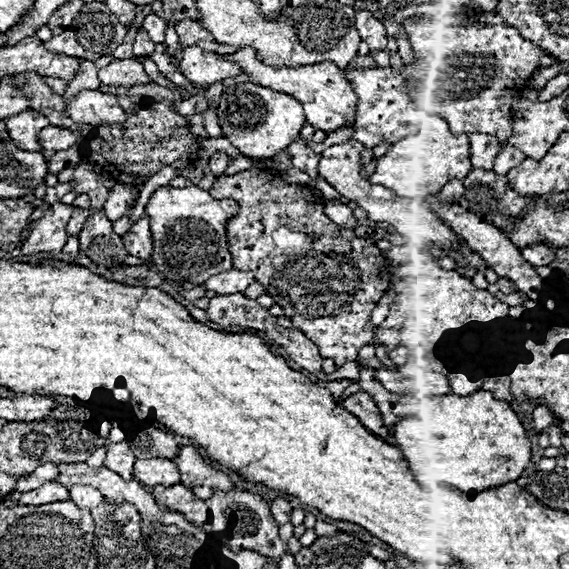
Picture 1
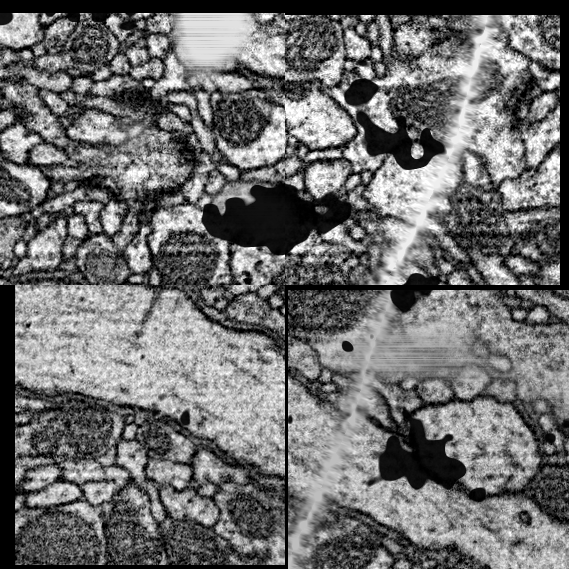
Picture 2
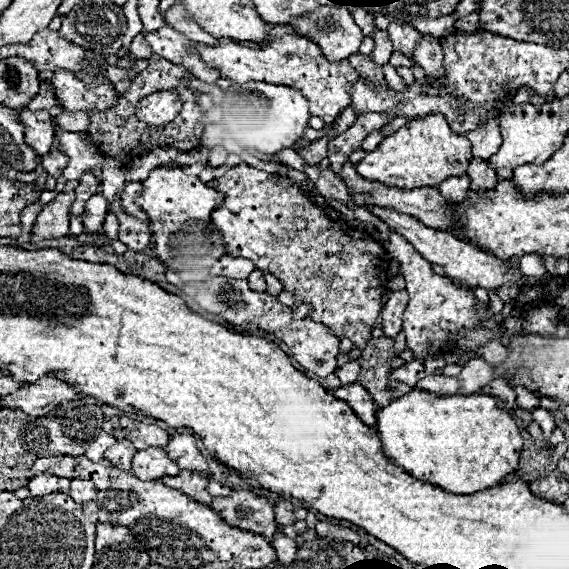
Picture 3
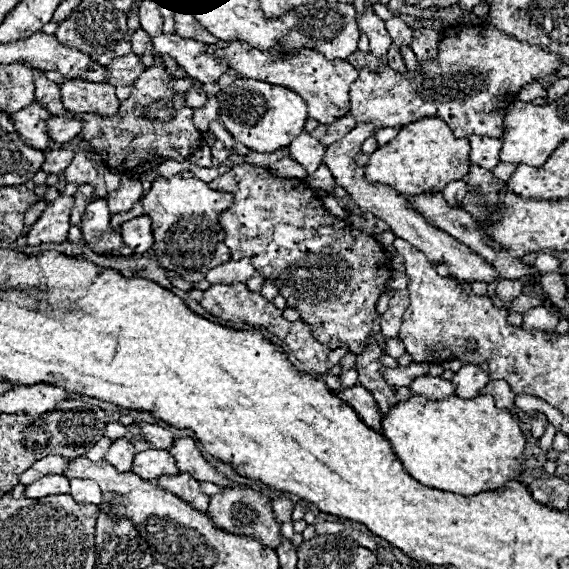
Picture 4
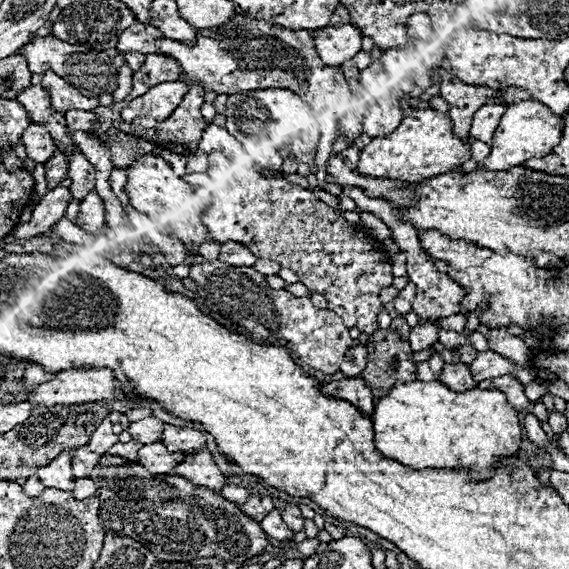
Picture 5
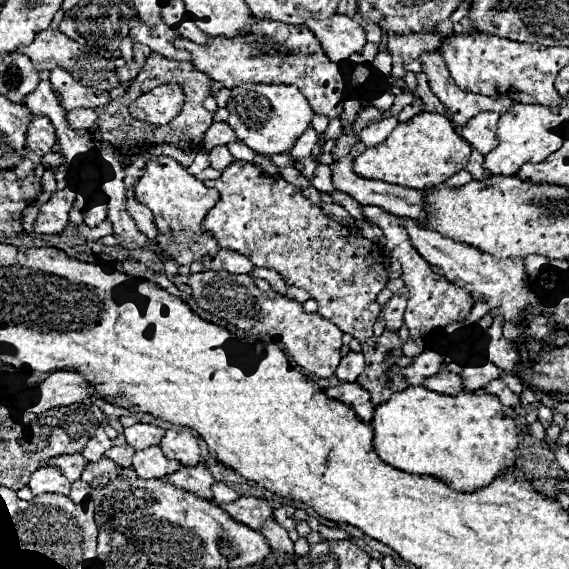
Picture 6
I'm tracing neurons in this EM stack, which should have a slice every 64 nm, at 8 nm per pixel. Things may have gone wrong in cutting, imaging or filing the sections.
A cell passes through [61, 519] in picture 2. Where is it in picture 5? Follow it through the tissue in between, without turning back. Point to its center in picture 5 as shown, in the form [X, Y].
[47, 542]

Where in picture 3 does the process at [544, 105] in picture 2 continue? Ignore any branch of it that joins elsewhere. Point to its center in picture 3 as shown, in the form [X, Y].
[563, 87]

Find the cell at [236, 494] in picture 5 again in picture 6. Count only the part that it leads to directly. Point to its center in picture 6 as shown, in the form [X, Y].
[222, 494]

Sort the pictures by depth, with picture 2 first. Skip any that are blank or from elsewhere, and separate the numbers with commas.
2, 1, 4, 3, 6, 5

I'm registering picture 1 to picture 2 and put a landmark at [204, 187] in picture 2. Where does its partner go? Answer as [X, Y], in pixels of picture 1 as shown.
[207, 173]

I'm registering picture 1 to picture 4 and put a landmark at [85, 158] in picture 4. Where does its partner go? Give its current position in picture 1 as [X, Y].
[85, 164]

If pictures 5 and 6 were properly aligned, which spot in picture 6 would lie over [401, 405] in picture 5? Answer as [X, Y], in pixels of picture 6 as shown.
[395, 409]

